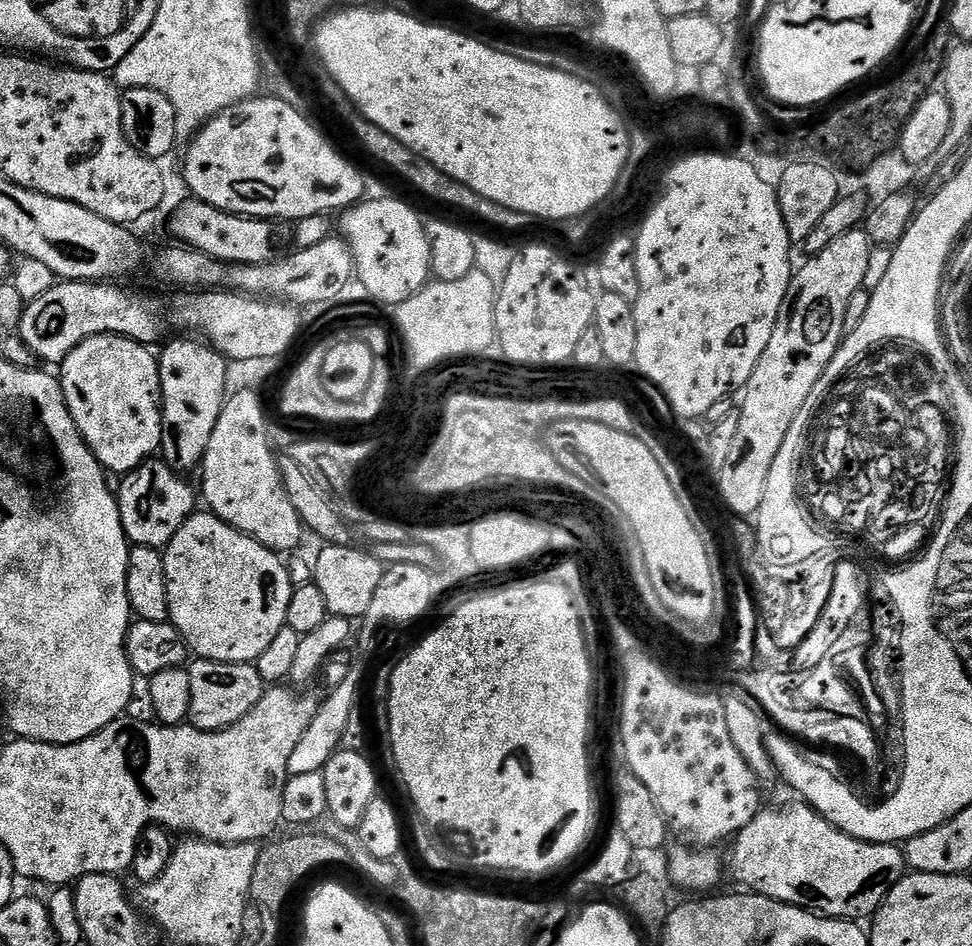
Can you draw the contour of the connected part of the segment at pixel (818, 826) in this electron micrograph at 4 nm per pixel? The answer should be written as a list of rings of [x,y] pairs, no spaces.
[[[795,802],[796,804],[784,804],[781,808],[761,807],[757,816],[748,823],[741,831],[737,832],[731,841],[732,853],[729,854],[728,860],[726,856],[726,868],[732,871],[732,876],[736,880],[741,880],[745,884],[749,893],[757,896],[765,896],[771,900],[777,900],[783,904],[789,904],[795,908],[805,908],[807,912],[815,912],[817,916],[829,916],[831,920],[850,920],[859,921],[859,916],[865,918],[871,917],[876,909],[880,907],[884,897],[888,895],[888,891],[906,874],[906,861],[904,859],[903,847],[895,844],[875,844],[874,842],[866,842],[854,838],[850,834],[846,834],[842,830],[838,830],[830,822],[826,822],[826,818],[822,818],[814,811],[810,805],[803,802]]]

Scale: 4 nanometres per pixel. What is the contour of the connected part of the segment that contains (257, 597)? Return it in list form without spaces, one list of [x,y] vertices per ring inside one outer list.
[[[197,510],[189,516],[178,531],[170,538],[170,542],[164,545],[162,549],[164,558],[164,578],[166,580],[166,598],[168,599],[168,620],[180,631],[180,637],[188,645],[189,649],[201,660],[213,660],[214,662],[222,662],[223,664],[250,664],[257,660],[262,654],[262,650],[266,650],[266,646],[270,646],[270,642],[274,640],[274,634],[278,634],[278,630],[286,627],[288,622],[288,610],[290,606],[290,598],[294,581],[288,573],[288,568],[283,564],[281,557],[272,549],[262,546],[252,536],[248,536],[244,532],[240,532],[236,528],[230,527],[224,520],[220,520],[213,516],[211,511]]]

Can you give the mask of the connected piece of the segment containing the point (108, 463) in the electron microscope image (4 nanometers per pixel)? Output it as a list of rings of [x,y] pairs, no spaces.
[[[91,336],[83,340],[77,348],[70,350],[68,357],[60,361],[58,365],[60,389],[64,395],[66,406],[70,410],[70,418],[74,418],[76,428],[80,431],[80,437],[88,443],[88,449],[94,453],[96,461],[100,463],[100,467],[109,473],[120,472],[119,474],[127,474],[133,472],[139,464],[143,464],[145,460],[155,457],[159,453],[164,438],[164,417],[160,398],[160,362],[154,352],[152,356],[152,351],[153,349],[149,345],[139,344],[137,340],[131,340],[125,336]]]

